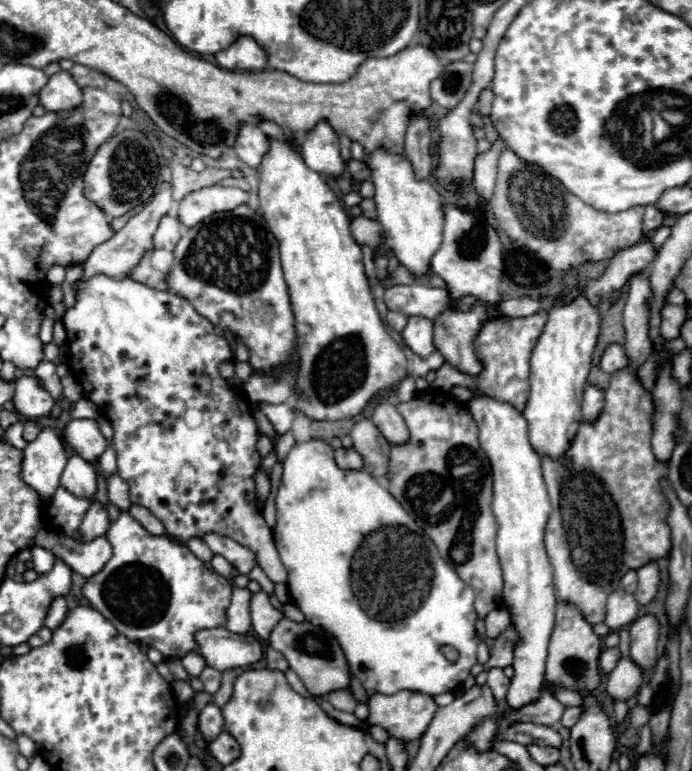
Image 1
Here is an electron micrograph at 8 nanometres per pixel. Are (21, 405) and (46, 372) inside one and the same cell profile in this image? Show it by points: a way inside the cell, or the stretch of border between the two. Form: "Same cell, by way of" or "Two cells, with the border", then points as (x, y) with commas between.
Two cells, with the border (34, 377), (40, 382), (40, 386), (52, 396), (55, 403)

